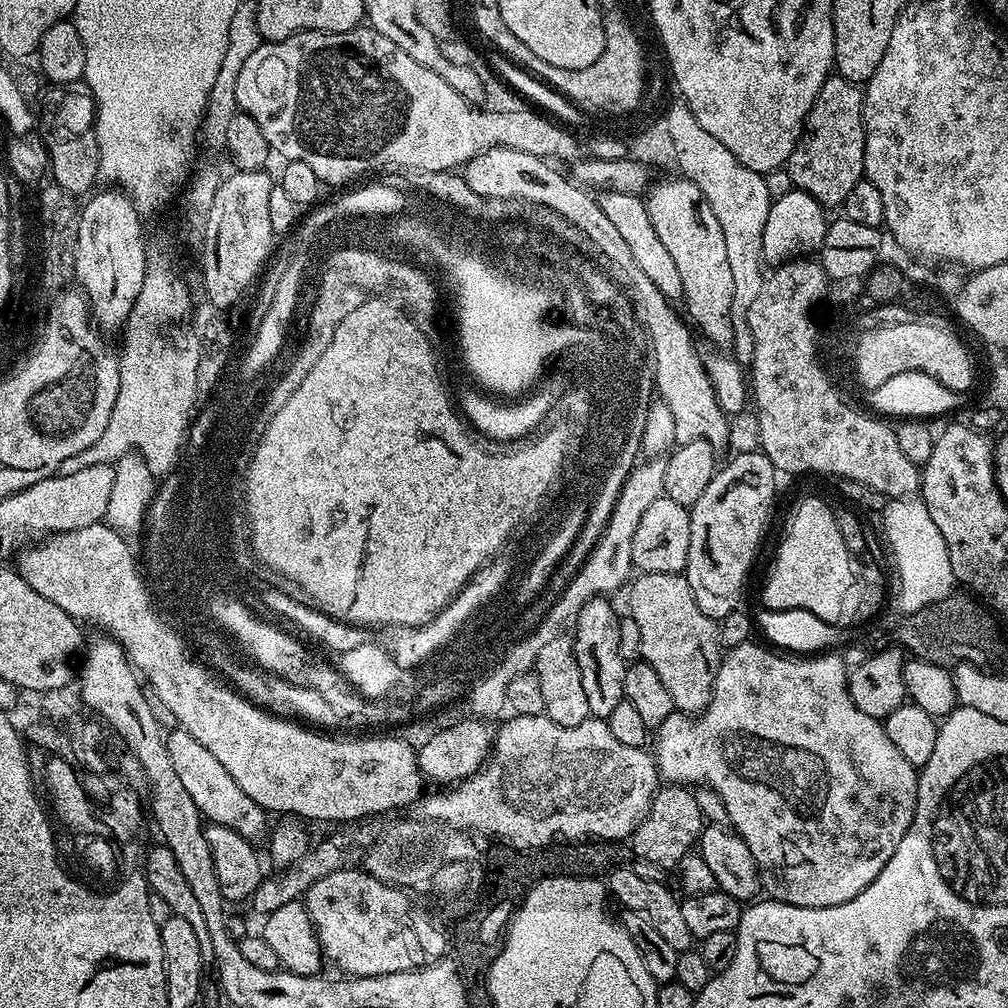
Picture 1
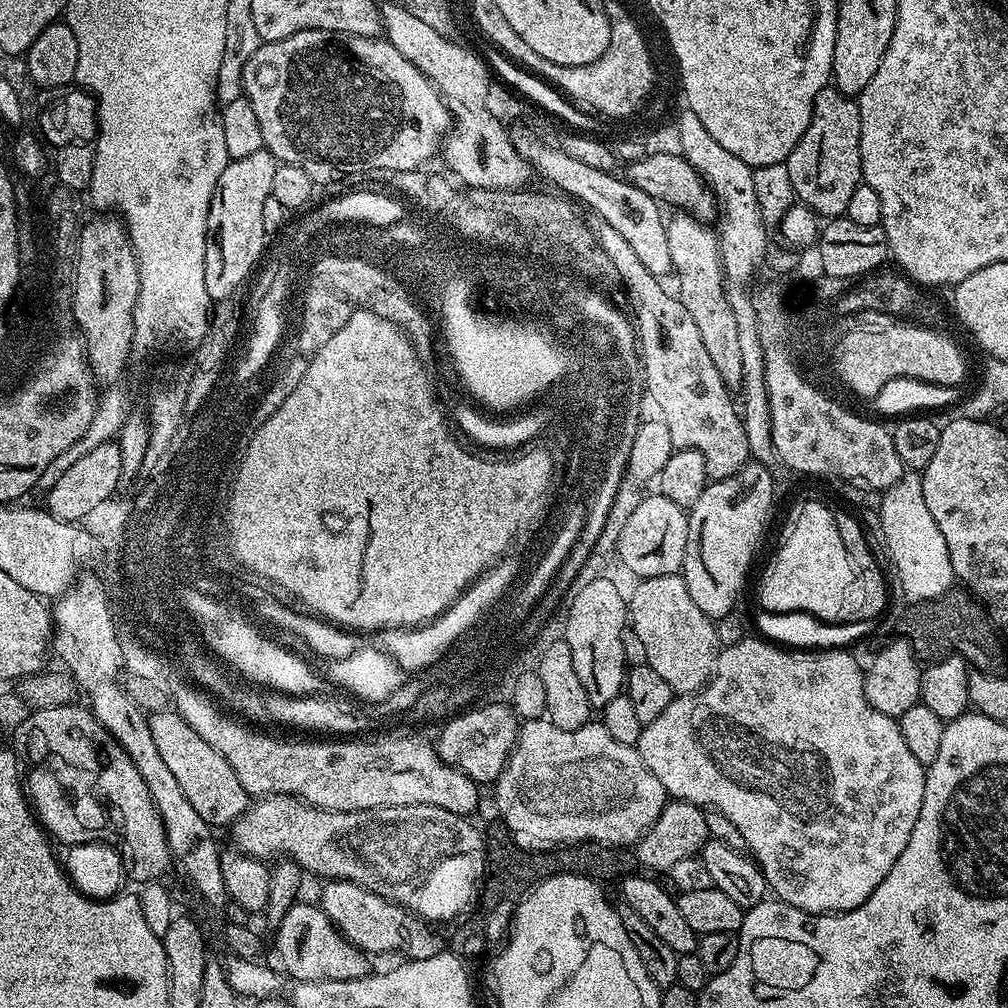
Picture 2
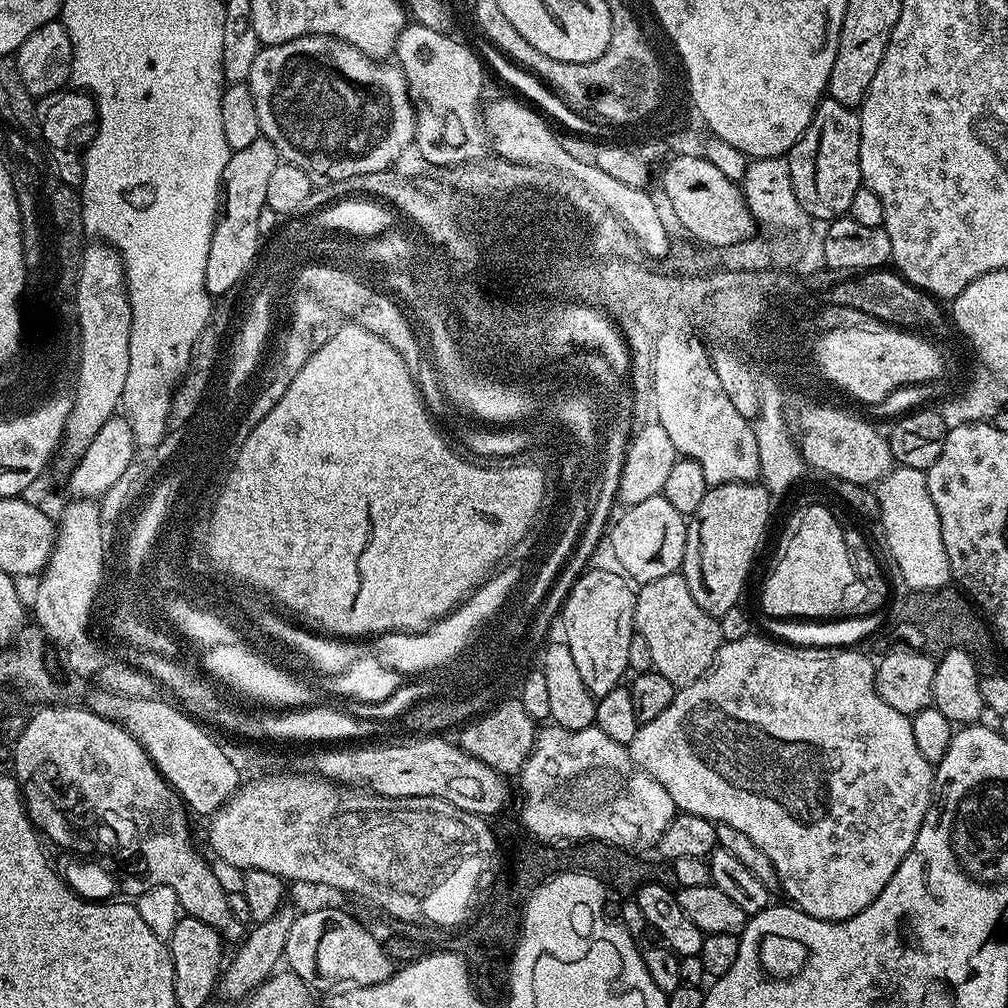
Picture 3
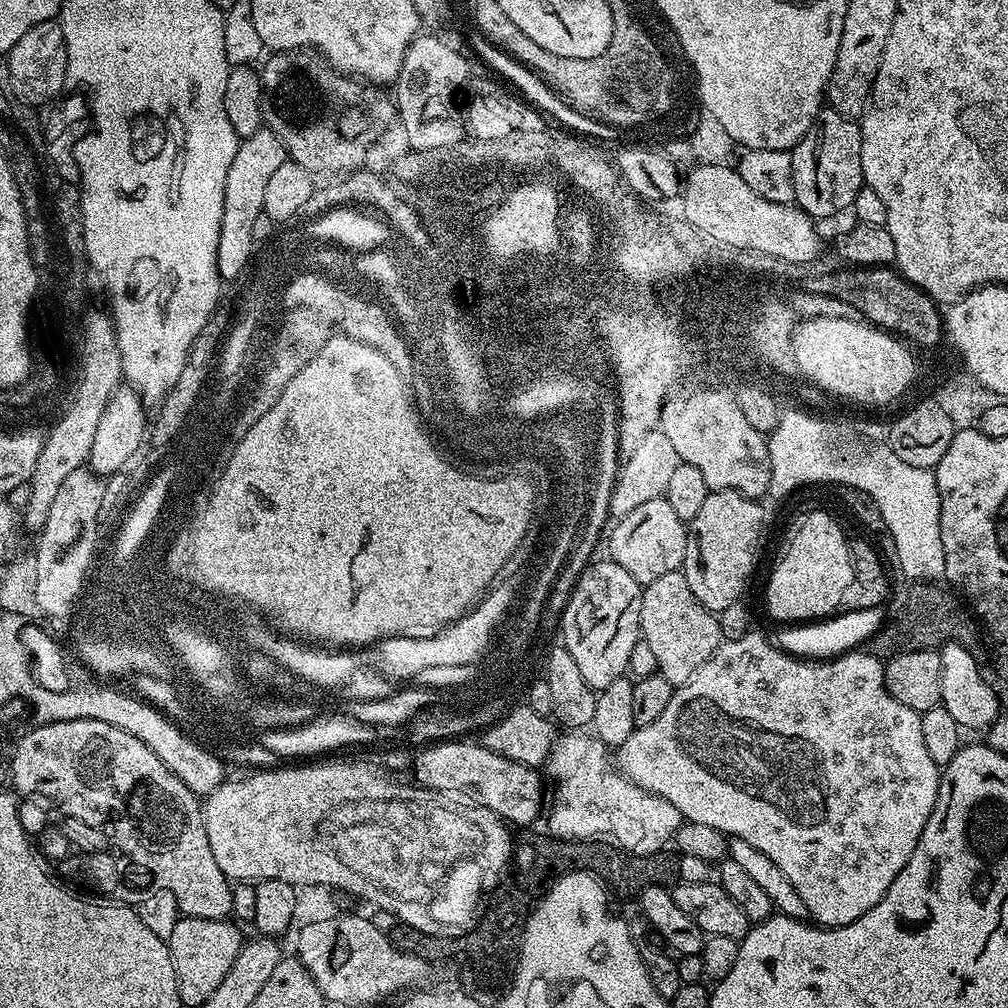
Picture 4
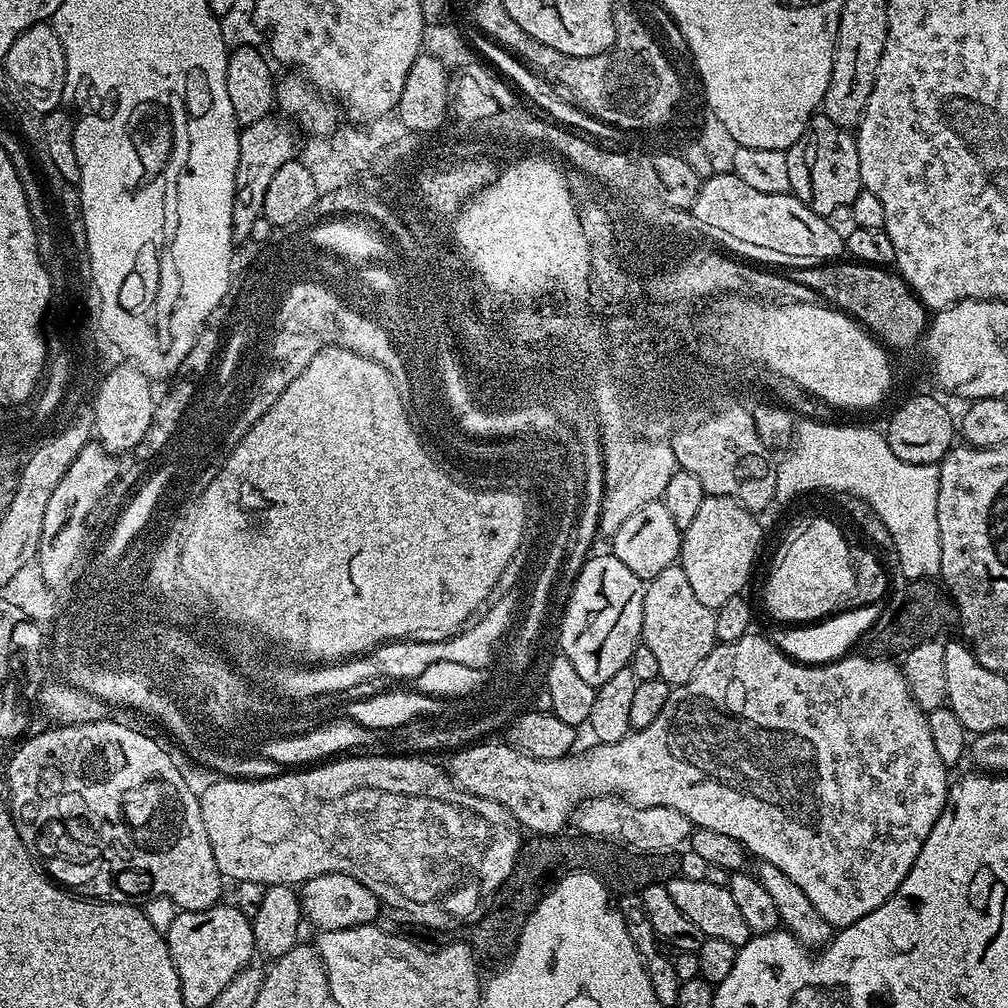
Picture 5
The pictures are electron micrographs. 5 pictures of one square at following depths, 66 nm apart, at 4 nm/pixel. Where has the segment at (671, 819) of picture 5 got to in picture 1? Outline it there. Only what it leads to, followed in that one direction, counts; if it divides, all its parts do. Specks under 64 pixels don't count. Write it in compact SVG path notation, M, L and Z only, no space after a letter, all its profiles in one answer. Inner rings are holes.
M513 715L511 719L506 721L504 725L499 725L496 739L492 741L492 755L488 757L487 763L477 770L472 777L459 781L455 788L443 789L441 795L438 794L428 798L426 796L420 804L425 812L423 812L423 815L427 819L439 822L447 827L457 828L463 832L494 835L497 841L500 842L516 840L516 844L544 844L544 840L548 840L548 836L552 836L552 832L568 832L568 836L577 836L578 838L580 838L580 832L600 832L600 836L604 836L608 840L627 841L633 830L642 822L642 818L646 818L646 814L650 810L650 802L656 797L658 769L655 759L649 753L647 756L647 751L644 748L622 746L622 742L618 742L618 738L614 738L614 734L610 734L607 723L600 718L589 718L583 720L578 726L570 726L569 728L558 726L545 715Z

